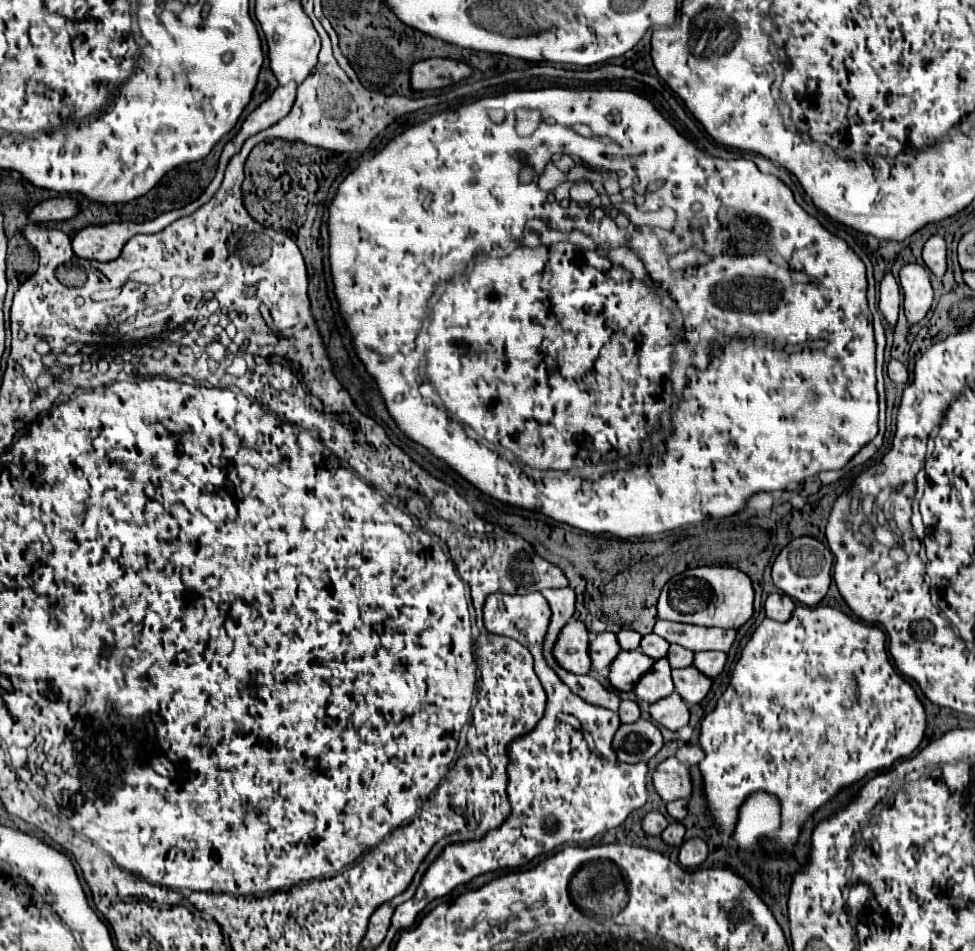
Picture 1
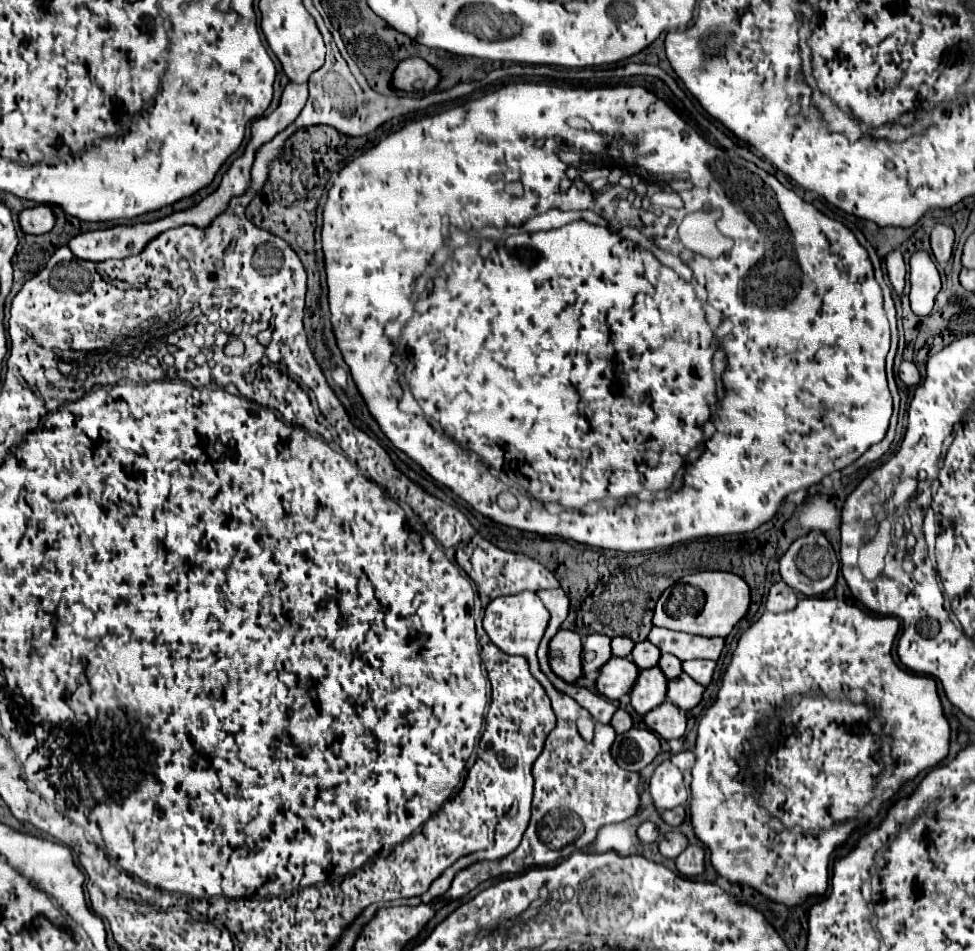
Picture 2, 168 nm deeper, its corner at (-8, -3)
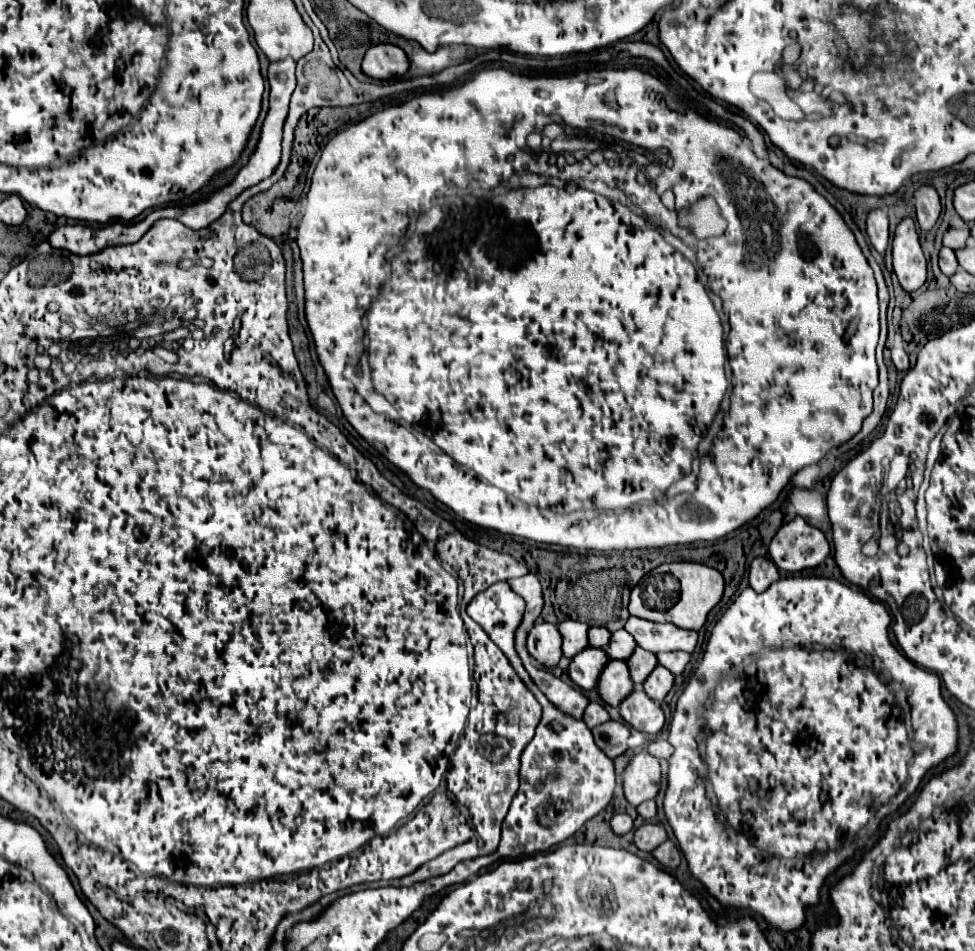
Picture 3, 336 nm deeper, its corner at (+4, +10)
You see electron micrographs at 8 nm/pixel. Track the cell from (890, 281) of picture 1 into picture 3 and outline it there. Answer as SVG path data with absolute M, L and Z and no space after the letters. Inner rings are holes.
M874 208L868 212L866 216L866 232L868 232L868 238L872 242L872 246L884 254L886 252L886 246L888 246L888 216L882 208Z

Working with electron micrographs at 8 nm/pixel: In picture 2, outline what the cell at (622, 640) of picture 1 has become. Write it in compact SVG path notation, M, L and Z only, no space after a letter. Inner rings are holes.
M614 637L612 639L612 653L616 657L628 657L632 653L632 645L634 645L634 641L628 637Z

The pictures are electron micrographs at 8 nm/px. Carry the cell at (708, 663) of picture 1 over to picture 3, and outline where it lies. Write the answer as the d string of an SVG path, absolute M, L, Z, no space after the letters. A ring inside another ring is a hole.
M662 652L656 658L658 658L658 664L668 668L672 674L682 674L684 666L690 660L690 654L688 652Z

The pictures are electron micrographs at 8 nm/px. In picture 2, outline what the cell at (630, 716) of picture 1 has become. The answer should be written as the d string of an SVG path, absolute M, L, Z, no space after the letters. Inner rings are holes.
M618 709L618 711L614 713L614 717L612 717L610 725L616 729L616 733L626 733L628 729L632 729L634 721L632 721L632 715L630 715L630 713L626 713L626 711Z

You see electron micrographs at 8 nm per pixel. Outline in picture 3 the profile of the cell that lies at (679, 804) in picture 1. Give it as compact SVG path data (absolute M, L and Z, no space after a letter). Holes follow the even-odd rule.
M650 800L650 802L642 802L638 808L636 808L638 816L644 818L644 820L652 820L656 816L656 802Z

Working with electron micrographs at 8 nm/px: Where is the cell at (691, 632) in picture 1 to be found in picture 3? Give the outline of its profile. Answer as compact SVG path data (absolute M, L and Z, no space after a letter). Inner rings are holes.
M628 618L624 630L634 636L636 644L642 650L648 650L652 654L672 650L692 652L698 640L698 634L694 630L680 630L674 624L656 624L640 618Z

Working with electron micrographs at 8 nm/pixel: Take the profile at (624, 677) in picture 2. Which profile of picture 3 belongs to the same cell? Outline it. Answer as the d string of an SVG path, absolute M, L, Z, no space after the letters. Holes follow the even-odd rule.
M588 646L572 658L568 666L568 676L582 690L594 690L598 684L598 676L602 668L606 666L606 662L608 662L608 656L604 650Z

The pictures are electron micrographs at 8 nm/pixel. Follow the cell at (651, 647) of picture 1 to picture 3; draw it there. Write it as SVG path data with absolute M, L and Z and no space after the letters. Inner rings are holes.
M616 630L610 638L608 648L604 650L608 658L612 660L628 660L628 656L632 654L632 650L636 648L634 638L626 632L626 630Z

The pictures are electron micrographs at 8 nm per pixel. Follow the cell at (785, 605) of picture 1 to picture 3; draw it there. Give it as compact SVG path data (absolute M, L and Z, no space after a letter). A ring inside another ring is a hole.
M758 556L750 562L748 580L756 592L764 592L764 588L768 588L772 582L776 582L776 578L780 578L780 572L778 572L776 564L772 564L772 560Z

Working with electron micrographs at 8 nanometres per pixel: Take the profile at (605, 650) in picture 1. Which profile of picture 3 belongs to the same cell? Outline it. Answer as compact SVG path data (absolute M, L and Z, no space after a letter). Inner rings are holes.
M564 620L558 624L560 636L562 636L562 654L566 658L576 656L588 646L588 624L578 620Z

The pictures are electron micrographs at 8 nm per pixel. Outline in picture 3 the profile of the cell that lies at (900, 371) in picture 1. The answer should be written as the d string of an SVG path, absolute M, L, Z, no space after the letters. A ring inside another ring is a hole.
M896 346L896 348L892 350L892 362L894 362L896 370L900 370L900 372L906 372L906 370L910 368L908 354L904 352L904 348L902 348L902 346Z

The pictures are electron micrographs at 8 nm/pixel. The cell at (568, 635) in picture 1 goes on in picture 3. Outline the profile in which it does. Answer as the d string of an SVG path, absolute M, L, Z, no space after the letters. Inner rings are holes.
M534 624L528 634L528 652L544 668L552 668L562 658L560 632L554 624Z

